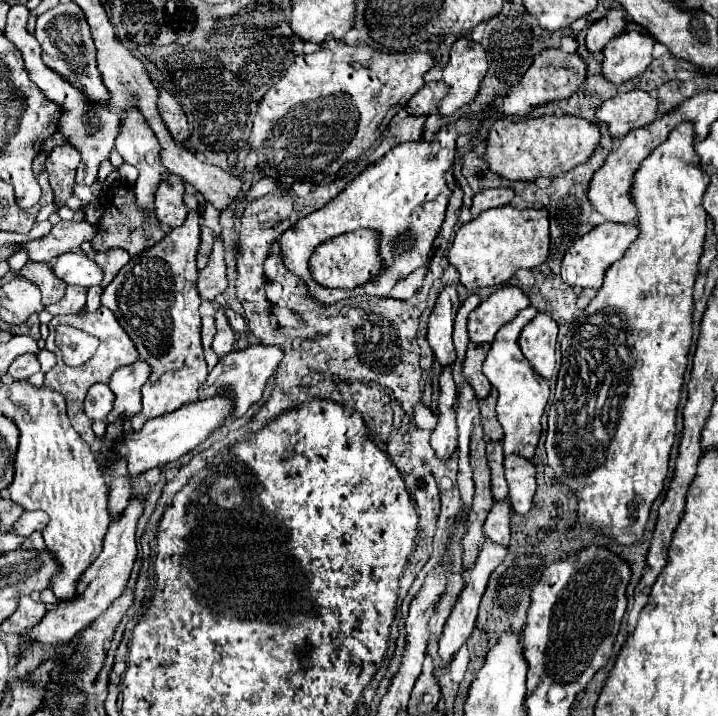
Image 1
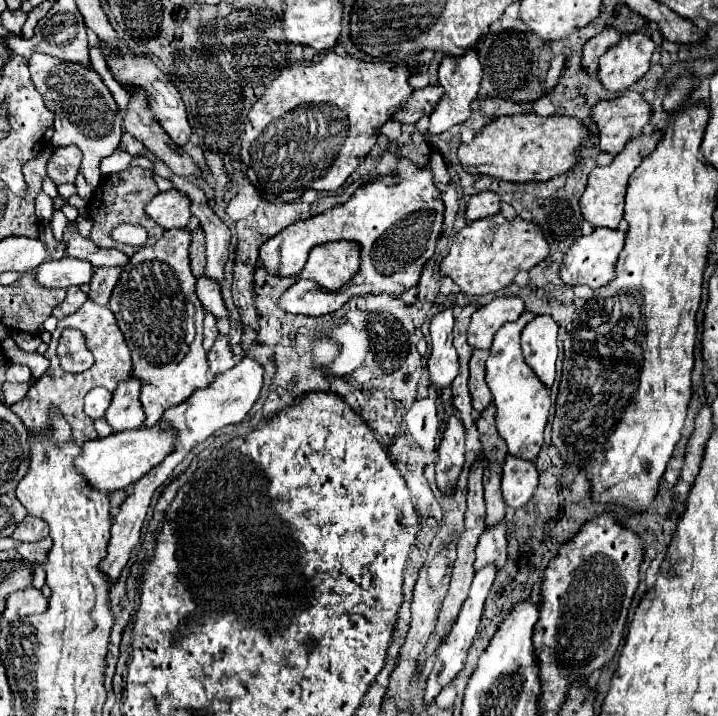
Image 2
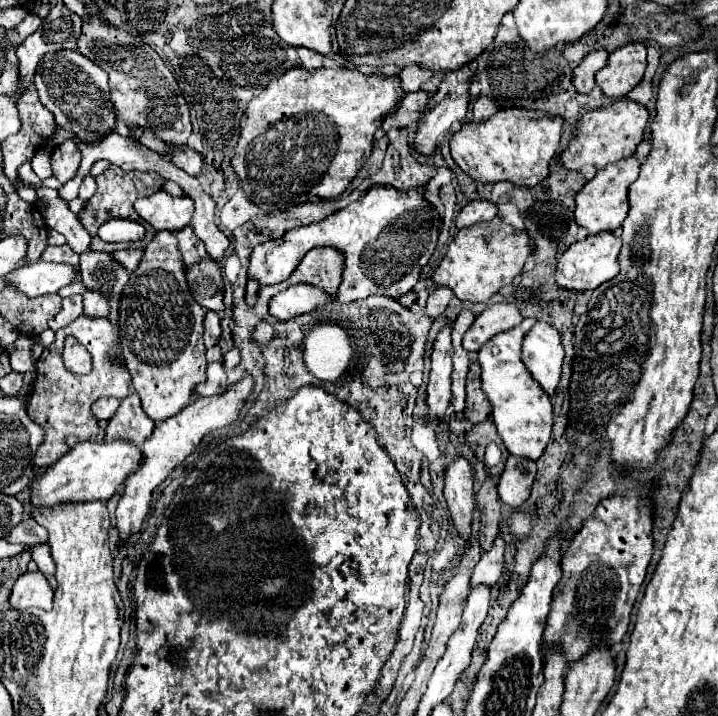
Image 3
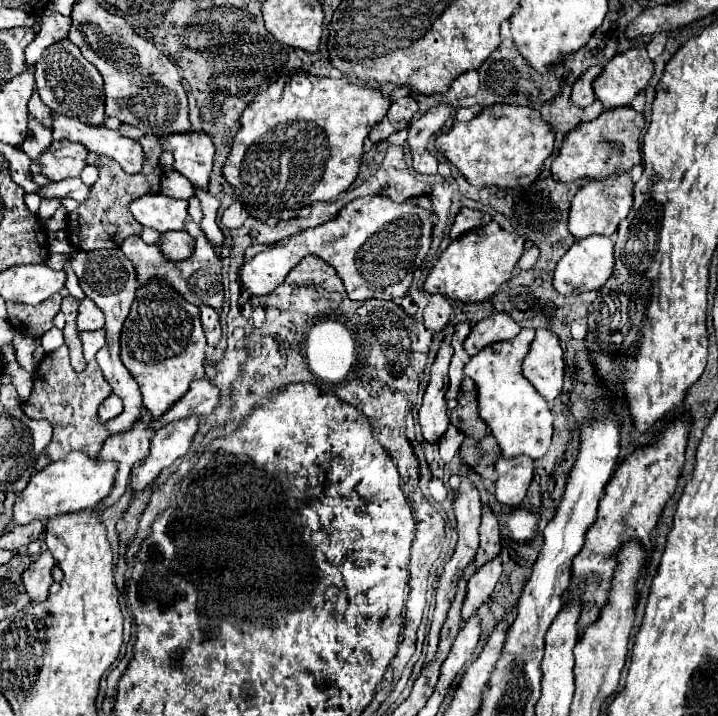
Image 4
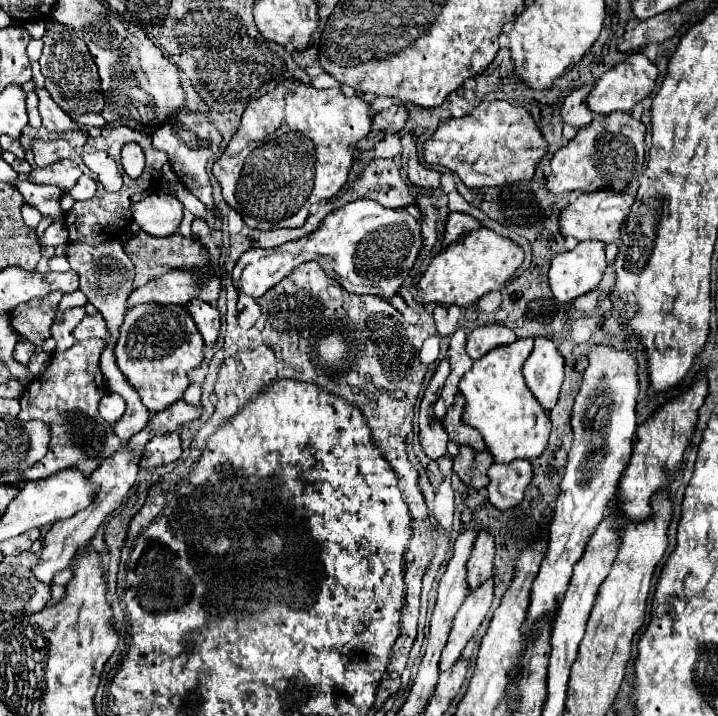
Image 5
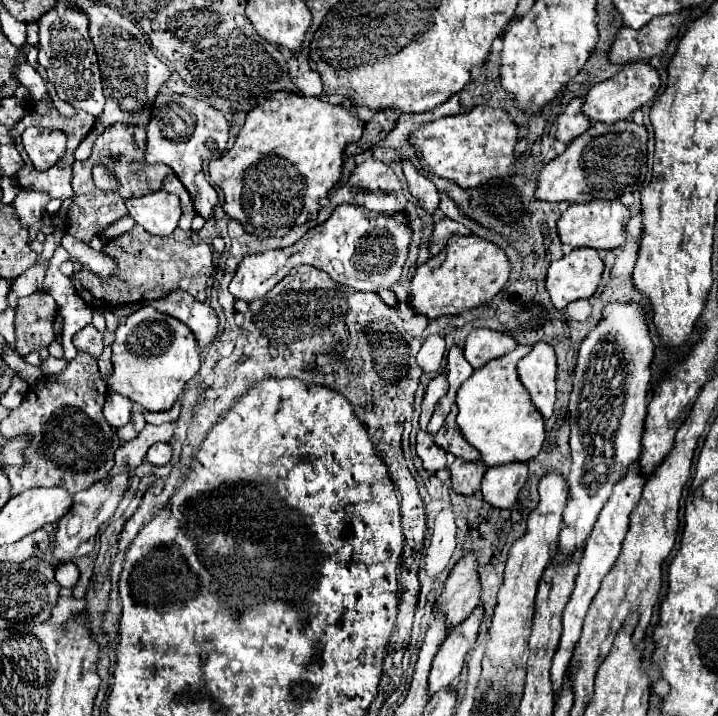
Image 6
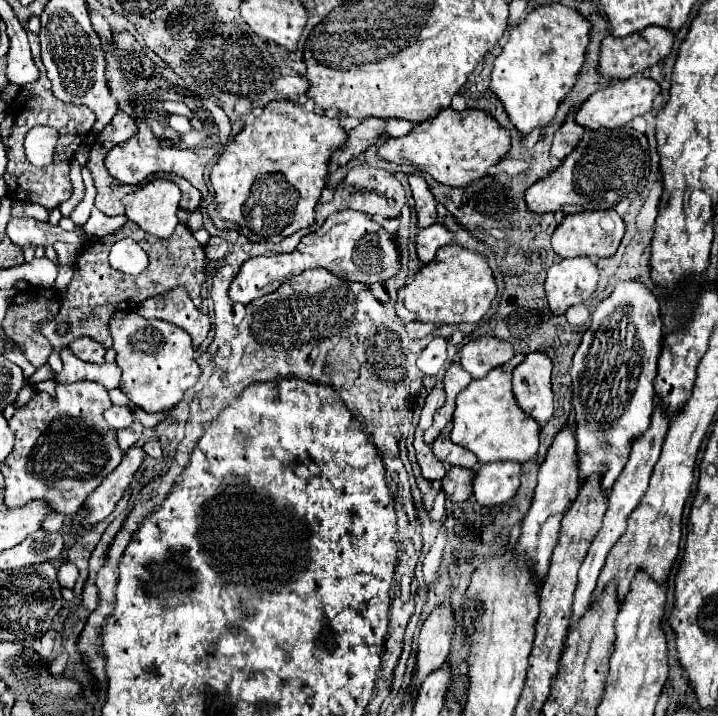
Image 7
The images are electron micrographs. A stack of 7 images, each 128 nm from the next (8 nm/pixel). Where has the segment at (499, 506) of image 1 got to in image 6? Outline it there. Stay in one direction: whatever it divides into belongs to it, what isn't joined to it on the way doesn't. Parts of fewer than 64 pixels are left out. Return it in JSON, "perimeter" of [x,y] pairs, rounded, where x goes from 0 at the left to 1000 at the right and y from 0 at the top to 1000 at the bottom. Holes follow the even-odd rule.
{"perimeter":[[[666,844],[643,872],[638,872],[635,877],[627,880],[624,891],[616,897],[613,911],[607,913],[607,919],[602,925],[602,936],[599,936],[599,947],[596,947],[599,969],[604,969],[613,961],[621,961],[621,958],[632,955],[632,950],[638,950],[646,919],[657,908],[657,902],[666,891],[671,863],[674,863],[674,846]]]}

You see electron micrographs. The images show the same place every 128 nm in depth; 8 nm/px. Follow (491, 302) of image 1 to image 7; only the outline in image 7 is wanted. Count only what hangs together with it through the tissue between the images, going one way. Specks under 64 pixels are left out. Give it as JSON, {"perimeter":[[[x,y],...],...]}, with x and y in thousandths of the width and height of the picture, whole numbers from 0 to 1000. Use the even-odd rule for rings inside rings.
{"perimeter":[[[669,469],[641,486],[641,508],[660,528],[674,528],[685,514],[708,506],[713,497],[713,480],[691,469]]]}

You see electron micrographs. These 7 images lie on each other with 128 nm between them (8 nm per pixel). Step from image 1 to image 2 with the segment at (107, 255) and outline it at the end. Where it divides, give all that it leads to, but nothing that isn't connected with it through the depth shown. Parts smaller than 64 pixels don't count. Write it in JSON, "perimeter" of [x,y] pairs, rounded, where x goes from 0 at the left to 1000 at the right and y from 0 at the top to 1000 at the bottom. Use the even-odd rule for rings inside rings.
{"perimeter":[[[134,374],[131,388],[125,394],[125,419],[134,425],[150,425],[150,416],[156,411],[156,402],[164,394],[170,374]]]}

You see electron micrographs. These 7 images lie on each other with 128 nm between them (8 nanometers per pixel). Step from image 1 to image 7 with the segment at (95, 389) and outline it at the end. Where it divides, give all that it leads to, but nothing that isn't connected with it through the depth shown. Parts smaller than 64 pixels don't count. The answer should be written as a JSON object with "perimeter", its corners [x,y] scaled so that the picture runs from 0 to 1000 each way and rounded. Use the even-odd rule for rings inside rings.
{"perimeter":[[[153,567],[148,575],[145,575],[145,584],[148,589],[164,601],[164,598],[178,598],[184,589],[187,589],[187,581],[181,575],[181,570],[175,567]]]}

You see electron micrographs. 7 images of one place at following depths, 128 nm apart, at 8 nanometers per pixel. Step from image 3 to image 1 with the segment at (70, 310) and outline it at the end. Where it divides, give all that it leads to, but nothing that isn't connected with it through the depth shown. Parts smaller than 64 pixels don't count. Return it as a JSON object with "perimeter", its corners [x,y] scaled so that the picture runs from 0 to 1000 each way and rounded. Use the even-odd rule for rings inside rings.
{"perimeter":[[[92,399],[92,411],[79,423],[67,427],[65,433],[74,439],[106,439],[120,423],[120,402],[111,399]]]}

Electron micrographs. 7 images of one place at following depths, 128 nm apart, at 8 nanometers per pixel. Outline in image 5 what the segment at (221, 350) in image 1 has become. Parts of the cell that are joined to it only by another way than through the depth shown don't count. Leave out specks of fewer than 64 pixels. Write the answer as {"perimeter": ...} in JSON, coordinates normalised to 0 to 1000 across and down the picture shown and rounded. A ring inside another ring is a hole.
{"perimeter":[[[248,559],[245,564],[240,564],[240,570],[231,570],[228,575],[214,578],[209,584],[206,595],[178,615],[178,623],[198,628],[212,609],[242,603],[251,595],[273,587],[279,581],[279,575],[281,575],[281,564],[262,564],[259,559]]]}

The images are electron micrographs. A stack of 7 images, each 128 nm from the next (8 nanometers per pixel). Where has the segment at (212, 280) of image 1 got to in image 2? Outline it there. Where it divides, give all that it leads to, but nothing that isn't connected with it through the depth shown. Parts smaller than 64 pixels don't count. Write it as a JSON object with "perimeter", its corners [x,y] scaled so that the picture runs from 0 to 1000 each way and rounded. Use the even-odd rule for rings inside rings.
{"perimeter":[[[217,226],[214,240],[223,243],[226,249],[237,249],[240,257],[267,279],[267,285],[265,285],[267,299],[276,302],[279,316],[281,316],[284,330],[287,330],[287,380],[284,380],[284,385],[309,397],[312,369],[318,363],[318,344],[320,344],[318,316],[295,296],[284,268],[276,260],[270,260],[265,251],[242,246],[228,226]]]}

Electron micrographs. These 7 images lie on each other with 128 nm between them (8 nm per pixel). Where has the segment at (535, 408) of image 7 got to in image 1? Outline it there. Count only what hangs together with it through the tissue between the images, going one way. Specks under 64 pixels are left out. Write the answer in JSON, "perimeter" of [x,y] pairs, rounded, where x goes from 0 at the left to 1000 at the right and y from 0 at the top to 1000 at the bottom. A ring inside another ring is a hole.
{"perimeter":[[[749,439],[730,455],[721,475],[727,494],[735,500],[741,514],[760,531],[769,528],[774,511],[774,469],[777,453],[769,447],[769,441]]]}

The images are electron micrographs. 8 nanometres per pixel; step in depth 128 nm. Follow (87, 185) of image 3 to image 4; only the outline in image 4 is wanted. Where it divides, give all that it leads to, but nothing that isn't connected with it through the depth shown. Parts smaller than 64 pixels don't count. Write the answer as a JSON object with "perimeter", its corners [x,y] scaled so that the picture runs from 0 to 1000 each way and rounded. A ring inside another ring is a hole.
{"perimeter":[[[84,251],[84,254],[72,254],[61,263],[56,263],[53,268],[58,277],[75,277],[75,274],[84,274],[84,277],[103,277],[109,282],[117,282],[123,279],[123,271],[125,271],[125,263],[114,254],[114,251]]]}

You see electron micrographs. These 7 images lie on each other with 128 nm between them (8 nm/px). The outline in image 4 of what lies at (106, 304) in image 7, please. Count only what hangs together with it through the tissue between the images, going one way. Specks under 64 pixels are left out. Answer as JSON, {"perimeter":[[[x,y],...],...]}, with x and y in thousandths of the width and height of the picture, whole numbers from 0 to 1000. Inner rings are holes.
{"perimeter":[[[259,321],[231,324],[226,330],[223,349],[237,363],[259,363],[267,355],[267,346],[270,346],[270,332]]]}

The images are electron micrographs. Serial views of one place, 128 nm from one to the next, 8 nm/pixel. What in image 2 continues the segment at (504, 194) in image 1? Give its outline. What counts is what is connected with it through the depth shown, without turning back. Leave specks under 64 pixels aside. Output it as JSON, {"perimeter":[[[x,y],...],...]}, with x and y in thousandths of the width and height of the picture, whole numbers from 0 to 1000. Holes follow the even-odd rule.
{"perimeter":[[[677,265],[677,268],[655,274],[652,291],[649,291],[649,307],[660,310],[677,302],[685,302],[691,296],[696,296],[696,274],[691,268]]]}

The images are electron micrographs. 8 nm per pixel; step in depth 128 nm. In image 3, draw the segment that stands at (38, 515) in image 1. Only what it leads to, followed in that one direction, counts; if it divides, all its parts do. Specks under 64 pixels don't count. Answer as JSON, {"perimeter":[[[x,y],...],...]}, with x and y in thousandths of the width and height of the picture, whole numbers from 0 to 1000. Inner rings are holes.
{"perimeter":[[[33,723],[11,749],[11,757],[17,760],[33,760],[33,763],[50,763],[67,757],[67,740],[56,735],[47,723]]]}

